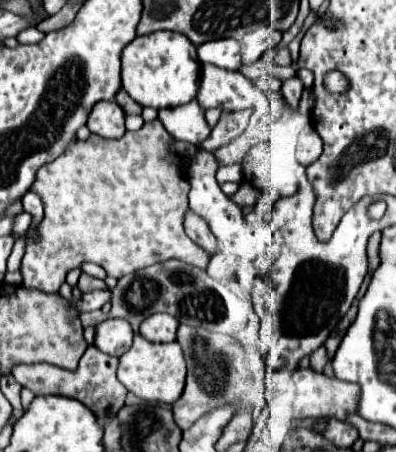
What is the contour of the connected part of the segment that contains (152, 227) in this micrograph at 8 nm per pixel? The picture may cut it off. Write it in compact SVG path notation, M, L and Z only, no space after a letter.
M156 119L144 123L138 131L126 131L122 139L102 139L92 135L88 141L74 141L66 153L62 153L54 163L40 167L32 189L44 201L44 219L36 225L36 237L28 235L26 251L22 257L22 277L26 289L38 289L44 293L58 293L66 281L66 273L80 267L84 261L102 265L108 277L124 277L138 269L168 259L180 259L194 267L206 269L210 263L210 253L198 247L184 233L184 211L188 209L188 179L170 163L172 151L168 143L172 137L166 133L164 125Z

